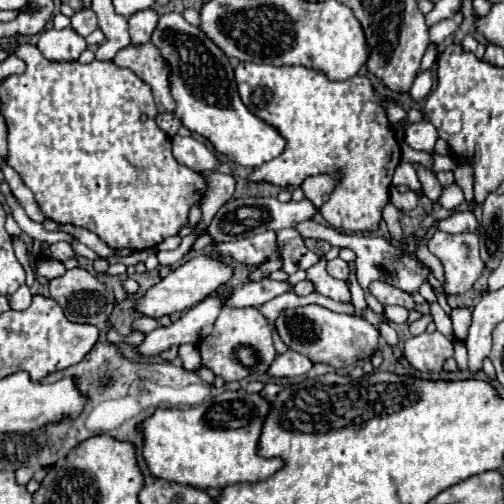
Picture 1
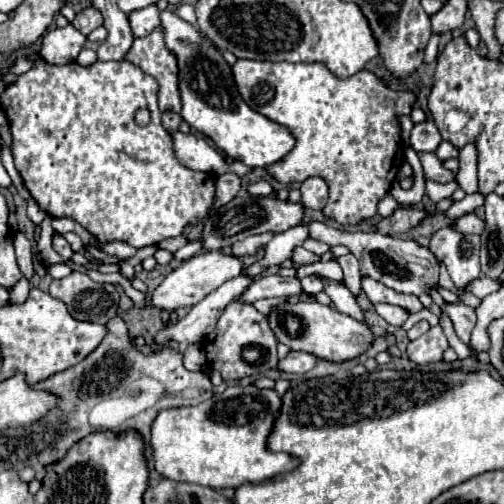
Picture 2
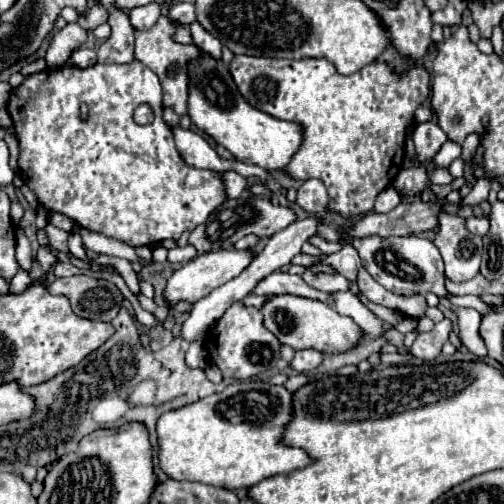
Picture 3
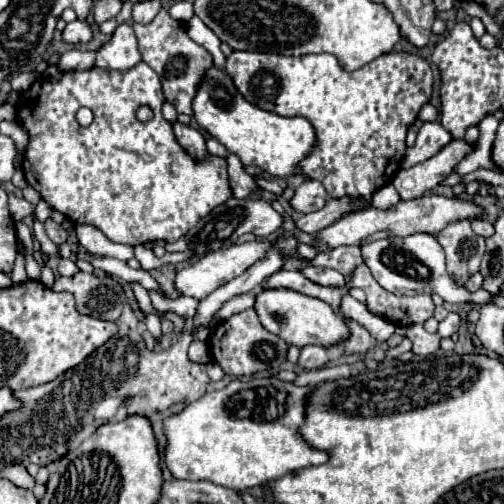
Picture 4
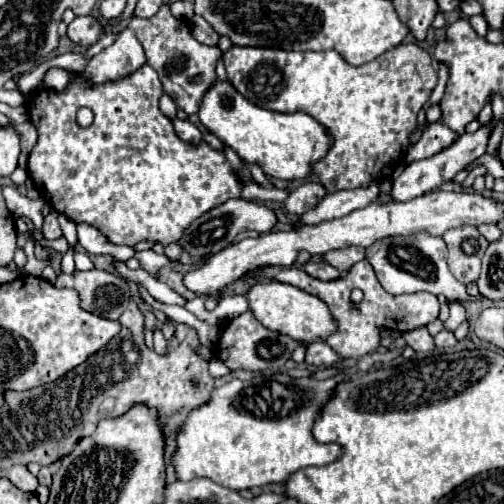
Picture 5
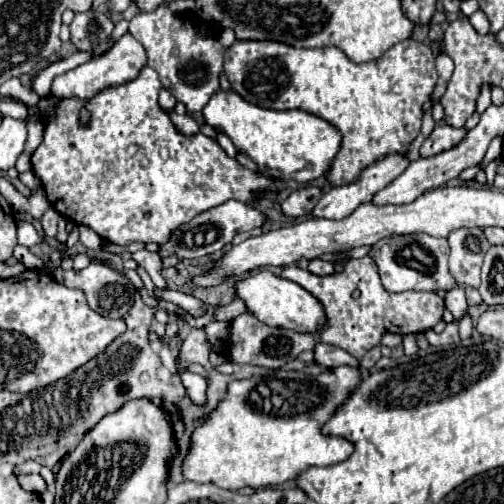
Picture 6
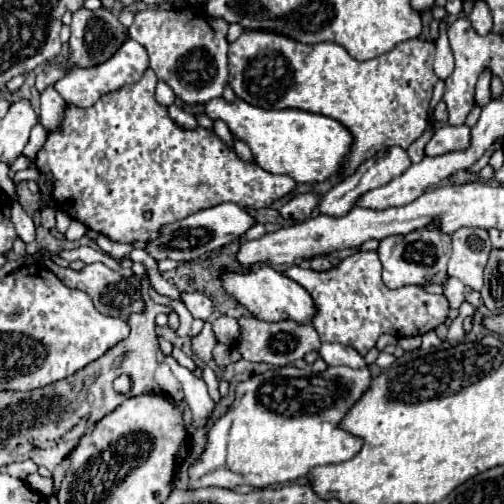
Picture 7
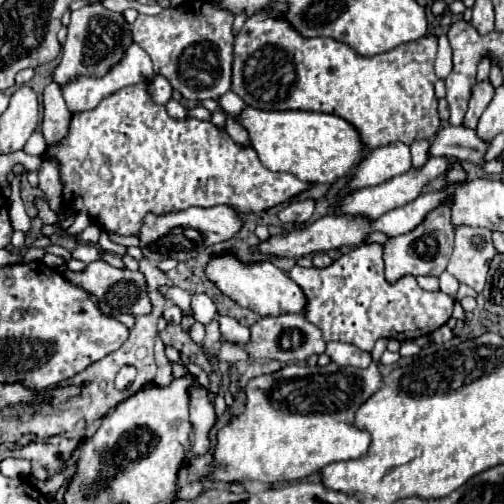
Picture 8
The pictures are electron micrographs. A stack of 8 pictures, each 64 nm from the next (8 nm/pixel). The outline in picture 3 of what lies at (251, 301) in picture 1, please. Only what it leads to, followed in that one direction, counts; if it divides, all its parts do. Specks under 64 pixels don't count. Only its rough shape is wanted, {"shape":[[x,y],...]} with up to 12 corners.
{"shape":[[274,272],[254,294],[296,294],[334,304],[330,292],[308,288],[302,276]]}

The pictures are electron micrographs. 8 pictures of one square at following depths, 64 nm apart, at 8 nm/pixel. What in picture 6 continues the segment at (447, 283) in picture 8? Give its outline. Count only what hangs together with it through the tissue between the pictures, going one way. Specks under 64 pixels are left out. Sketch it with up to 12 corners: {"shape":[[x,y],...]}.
{"shape":[[464,286],[446,292],[446,306],[456,320],[468,308]]}

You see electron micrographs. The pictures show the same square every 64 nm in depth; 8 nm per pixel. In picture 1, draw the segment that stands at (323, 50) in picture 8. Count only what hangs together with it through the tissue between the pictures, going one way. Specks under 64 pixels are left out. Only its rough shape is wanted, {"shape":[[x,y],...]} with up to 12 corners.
{"shape":[[240,62],[246,108],[286,150],[250,174],[372,230],[402,152],[368,76]]}

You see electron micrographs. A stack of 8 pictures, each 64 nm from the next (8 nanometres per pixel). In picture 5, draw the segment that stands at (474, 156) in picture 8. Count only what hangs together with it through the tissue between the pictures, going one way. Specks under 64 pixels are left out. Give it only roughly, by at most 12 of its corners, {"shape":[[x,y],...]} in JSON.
{"shape":[[434,122],[408,148],[404,162],[430,158],[458,140],[446,124]]}

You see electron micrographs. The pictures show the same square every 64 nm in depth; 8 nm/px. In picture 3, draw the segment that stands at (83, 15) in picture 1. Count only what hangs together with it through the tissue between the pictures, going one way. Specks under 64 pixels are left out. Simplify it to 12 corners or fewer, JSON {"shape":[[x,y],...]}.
{"shape":[[94,4],[78,24],[94,30],[108,20],[108,8]]}

